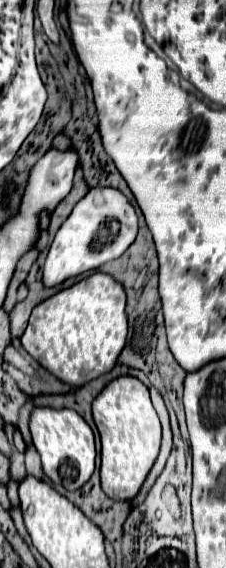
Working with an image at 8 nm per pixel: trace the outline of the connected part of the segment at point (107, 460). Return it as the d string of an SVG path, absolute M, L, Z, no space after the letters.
M134 376L112 380L92 402L92 414L102 440L102 490L114 500L132 500L160 452L160 420L148 388Z

